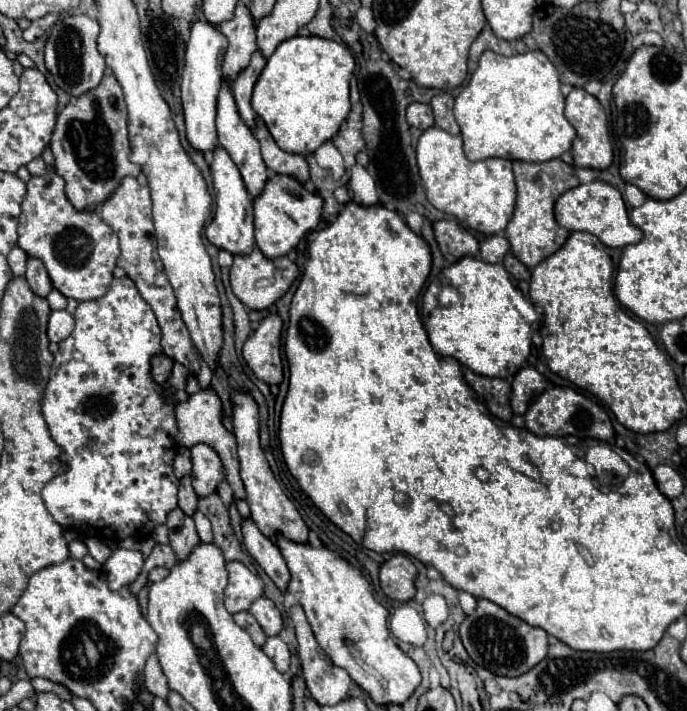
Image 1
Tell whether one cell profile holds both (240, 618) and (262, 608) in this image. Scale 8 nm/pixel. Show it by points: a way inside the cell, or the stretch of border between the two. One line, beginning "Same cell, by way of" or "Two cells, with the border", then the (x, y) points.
Two cells, with the border (249, 610), (249, 613), (255, 617), (257, 623), (263, 628), (265, 635), (268, 636)

